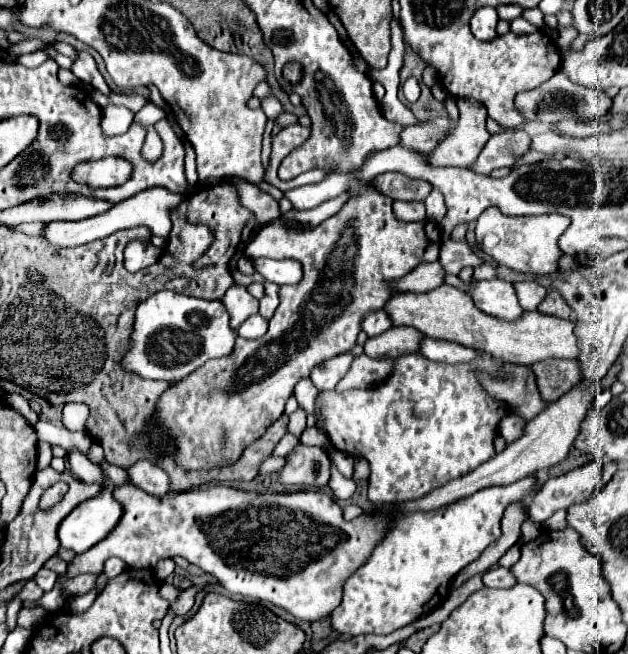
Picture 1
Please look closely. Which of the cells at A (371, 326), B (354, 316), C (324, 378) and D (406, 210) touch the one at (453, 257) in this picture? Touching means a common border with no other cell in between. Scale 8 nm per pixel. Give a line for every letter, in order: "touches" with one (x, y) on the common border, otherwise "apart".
A: apart
B: touches (439, 249)
C: apart
D: apart

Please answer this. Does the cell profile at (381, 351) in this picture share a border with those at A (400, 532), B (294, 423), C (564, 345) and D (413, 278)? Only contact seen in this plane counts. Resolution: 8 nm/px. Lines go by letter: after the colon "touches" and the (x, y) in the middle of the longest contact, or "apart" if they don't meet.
A: apart
B: apart
C: touches (412, 327)
D: apart

